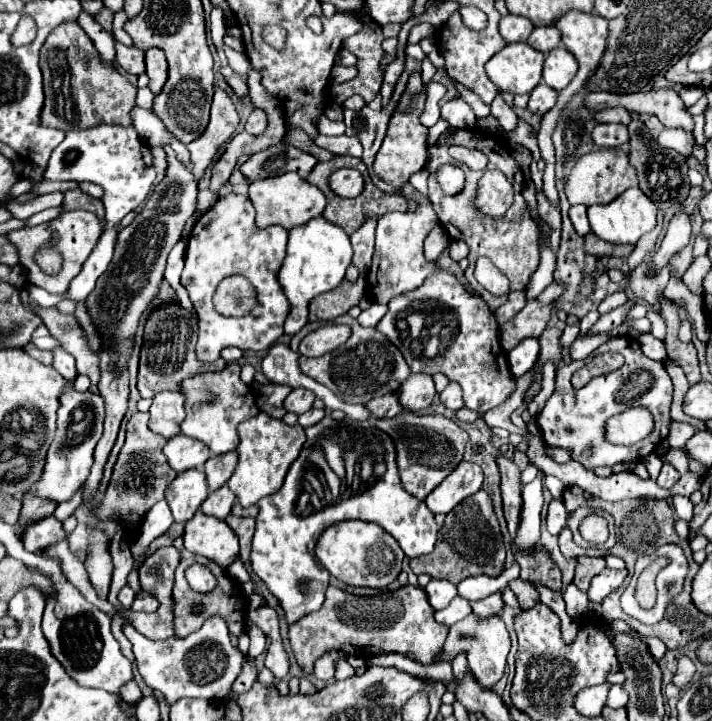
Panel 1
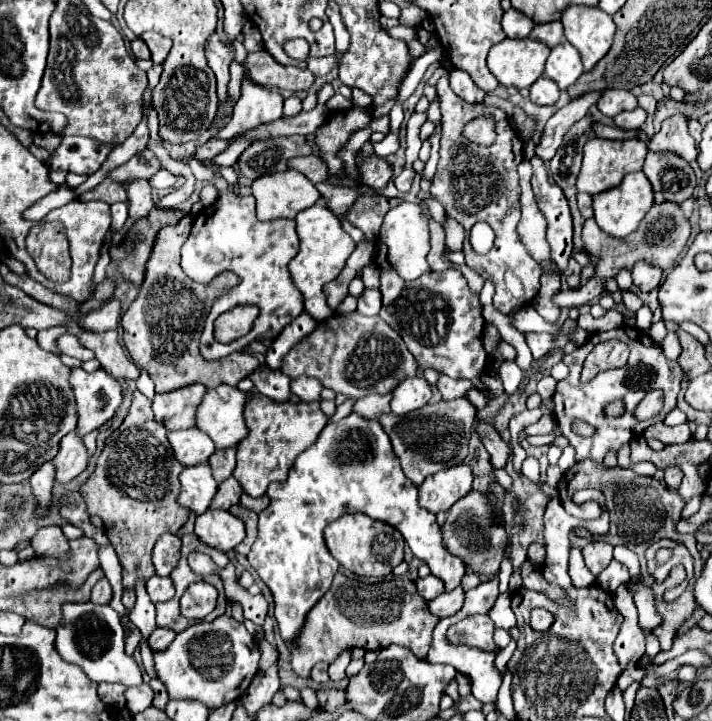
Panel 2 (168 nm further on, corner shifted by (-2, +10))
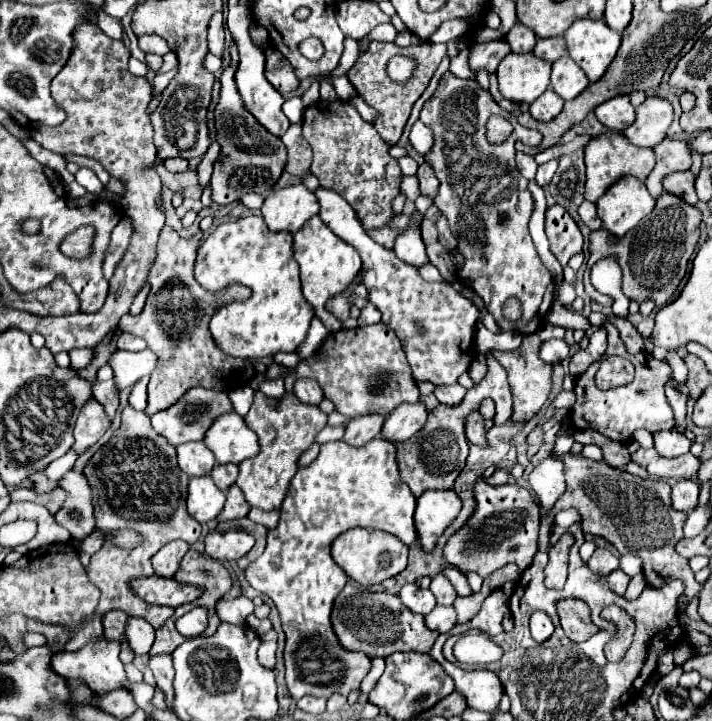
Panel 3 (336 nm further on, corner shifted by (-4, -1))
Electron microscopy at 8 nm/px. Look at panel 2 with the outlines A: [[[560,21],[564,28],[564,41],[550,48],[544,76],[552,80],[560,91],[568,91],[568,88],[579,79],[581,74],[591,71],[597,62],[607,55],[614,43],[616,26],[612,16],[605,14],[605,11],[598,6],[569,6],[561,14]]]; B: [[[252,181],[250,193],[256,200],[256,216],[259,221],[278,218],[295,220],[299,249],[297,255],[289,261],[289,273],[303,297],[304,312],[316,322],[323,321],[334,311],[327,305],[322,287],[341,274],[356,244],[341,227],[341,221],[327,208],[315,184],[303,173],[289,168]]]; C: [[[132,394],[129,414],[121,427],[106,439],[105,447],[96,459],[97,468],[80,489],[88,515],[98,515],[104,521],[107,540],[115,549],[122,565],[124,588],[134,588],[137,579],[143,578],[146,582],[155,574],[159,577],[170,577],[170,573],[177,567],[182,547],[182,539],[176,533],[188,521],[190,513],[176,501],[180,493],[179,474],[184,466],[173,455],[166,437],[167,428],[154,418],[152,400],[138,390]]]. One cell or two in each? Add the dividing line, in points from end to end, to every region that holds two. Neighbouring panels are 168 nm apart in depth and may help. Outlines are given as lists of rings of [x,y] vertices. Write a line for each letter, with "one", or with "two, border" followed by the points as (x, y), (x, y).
A: two, border (564, 40), (566, 39), (578, 51), (584, 71)
B: two, border (322, 201), (317, 201), (301, 210), (293, 218)
C: two, border (175, 534), (171, 532), (165, 533), (154, 543), (151, 552), (151, 562), (156, 573)

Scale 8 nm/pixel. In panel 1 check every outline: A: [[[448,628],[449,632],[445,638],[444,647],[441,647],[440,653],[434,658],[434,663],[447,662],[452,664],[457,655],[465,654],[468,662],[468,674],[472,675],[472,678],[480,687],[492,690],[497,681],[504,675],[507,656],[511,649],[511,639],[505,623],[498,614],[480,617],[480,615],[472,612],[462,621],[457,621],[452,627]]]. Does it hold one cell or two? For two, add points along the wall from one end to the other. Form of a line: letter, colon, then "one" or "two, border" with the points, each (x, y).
A: one

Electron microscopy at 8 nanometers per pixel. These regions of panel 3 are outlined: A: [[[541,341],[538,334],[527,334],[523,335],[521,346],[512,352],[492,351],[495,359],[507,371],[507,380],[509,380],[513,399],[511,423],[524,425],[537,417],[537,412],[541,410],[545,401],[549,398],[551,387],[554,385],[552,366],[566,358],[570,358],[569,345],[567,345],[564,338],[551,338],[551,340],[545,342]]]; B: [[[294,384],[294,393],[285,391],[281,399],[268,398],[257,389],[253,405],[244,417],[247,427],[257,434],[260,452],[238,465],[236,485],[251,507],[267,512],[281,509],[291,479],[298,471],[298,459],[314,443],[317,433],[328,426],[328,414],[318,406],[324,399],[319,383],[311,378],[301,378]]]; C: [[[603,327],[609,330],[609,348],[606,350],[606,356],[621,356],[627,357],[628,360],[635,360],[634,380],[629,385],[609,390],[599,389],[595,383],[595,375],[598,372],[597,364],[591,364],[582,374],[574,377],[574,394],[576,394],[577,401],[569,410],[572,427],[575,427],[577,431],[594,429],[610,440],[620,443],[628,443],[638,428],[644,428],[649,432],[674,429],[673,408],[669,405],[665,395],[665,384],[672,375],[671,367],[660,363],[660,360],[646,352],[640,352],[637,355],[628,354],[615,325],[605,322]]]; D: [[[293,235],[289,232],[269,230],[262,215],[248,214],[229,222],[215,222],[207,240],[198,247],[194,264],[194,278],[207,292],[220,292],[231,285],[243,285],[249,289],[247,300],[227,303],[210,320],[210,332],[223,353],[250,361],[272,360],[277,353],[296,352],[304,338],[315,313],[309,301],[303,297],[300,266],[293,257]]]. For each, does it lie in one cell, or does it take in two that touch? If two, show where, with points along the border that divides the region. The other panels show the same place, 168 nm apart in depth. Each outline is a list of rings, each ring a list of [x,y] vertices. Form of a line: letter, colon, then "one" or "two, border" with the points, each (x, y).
A: two, border (542, 342), (538, 351), (539, 356), (552, 365)
B: two, border (294, 392), (305, 403), (317, 405)
C: one
D: one

